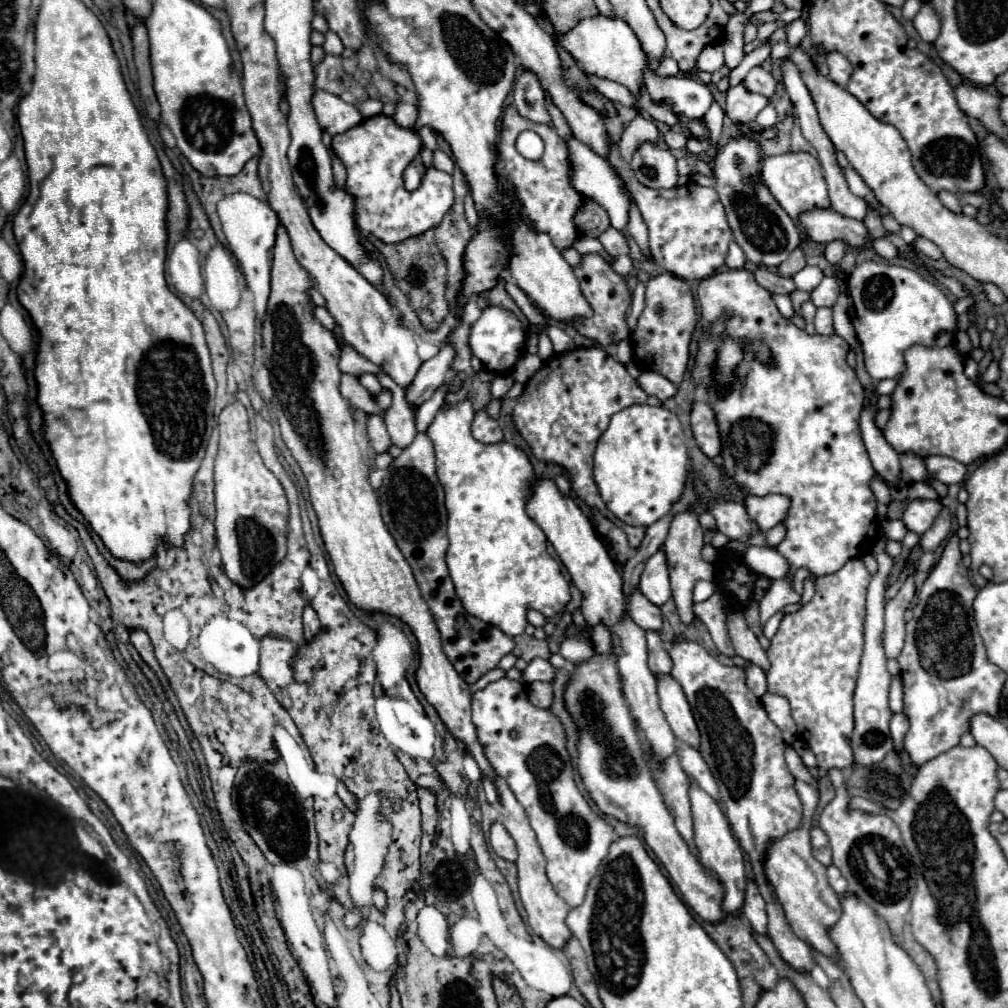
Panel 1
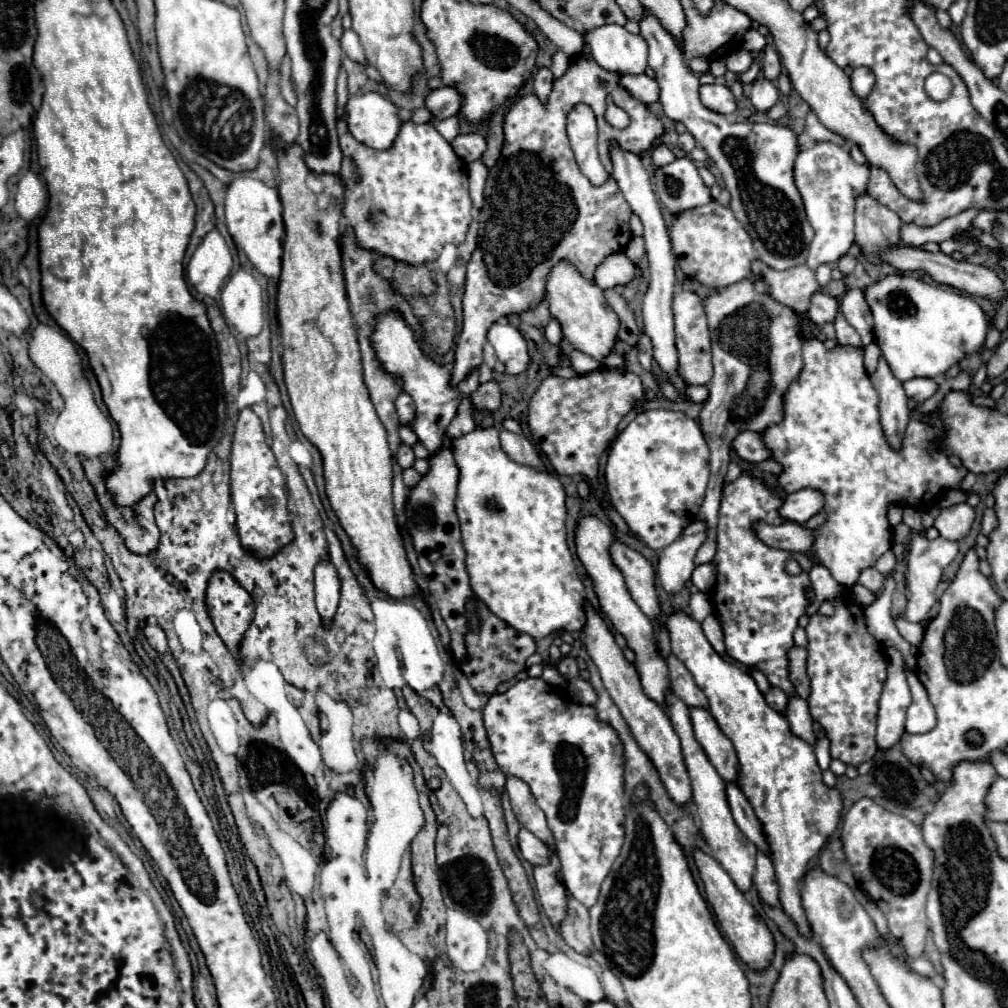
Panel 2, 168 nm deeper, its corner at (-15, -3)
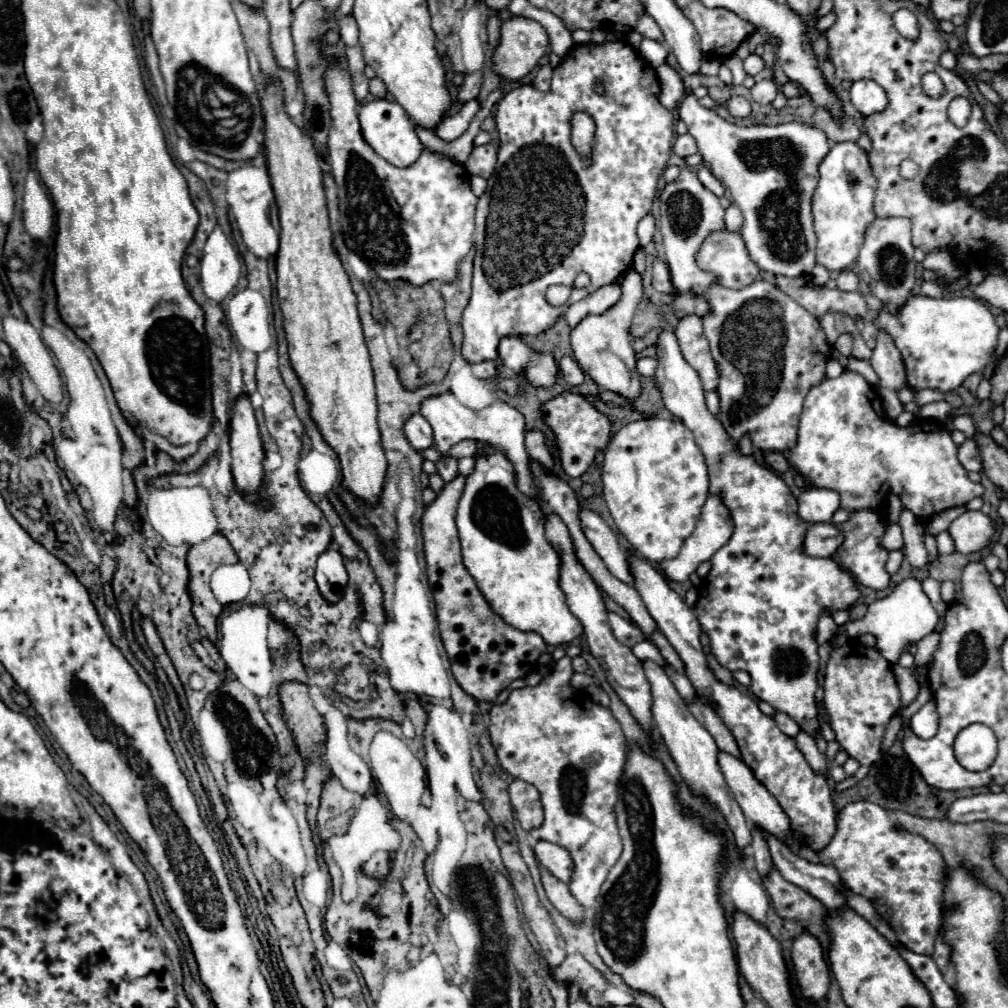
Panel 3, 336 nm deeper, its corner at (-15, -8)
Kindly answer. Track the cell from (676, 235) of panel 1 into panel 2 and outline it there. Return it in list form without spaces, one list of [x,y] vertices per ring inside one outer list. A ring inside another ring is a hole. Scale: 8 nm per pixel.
[[[712,199],[712,203],[706,203],[704,207],[694,207],[692,211],[670,215],[668,231],[678,267],[690,279],[708,287],[724,289],[752,275],[750,263],[758,259],[756,249],[752,249],[752,239],[744,231],[744,227],[740,227],[734,211],[726,205],[720,205],[716,199]]]

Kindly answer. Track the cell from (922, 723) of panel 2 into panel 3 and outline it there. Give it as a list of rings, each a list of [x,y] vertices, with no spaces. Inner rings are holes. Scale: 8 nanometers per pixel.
[[[930,700],[926,702],[912,718],[910,718],[910,728],[916,736],[920,738],[932,738],[938,732],[938,712],[936,712],[936,702]]]

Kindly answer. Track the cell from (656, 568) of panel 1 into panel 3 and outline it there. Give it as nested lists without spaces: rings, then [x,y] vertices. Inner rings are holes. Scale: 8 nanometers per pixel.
[[[710,492],[710,494],[708,494],[708,500],[706,500],[706,504],[704,504],[700,522],[696,524],[696,530],[692,532],[692,536],[684,542],[680,554],[678,554],[676,558],[672,558],[672,560],[662,562],[662,568],[664,568],[666,576],[672,578],[672,580],[676,580],[676,582],[688,580],[688,576],[690,576],[702,562],[710,560],[710,558],[714,556],[714,552],[720,550],[730,538],[732,538],[732,518],[730,518],[730,512],[728,512],[728,508],[724,508],[720,496],[716,496],[716,494]]]

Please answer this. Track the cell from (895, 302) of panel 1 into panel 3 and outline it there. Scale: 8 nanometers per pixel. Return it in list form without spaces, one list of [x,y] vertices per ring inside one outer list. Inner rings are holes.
[[[912,296],[898,314],[880,308],[878,326],[894,338],[894,344],[902,352],[908,386],[914,390],[936,388],[940,392],[956,390],[970,374],[984,370],[986,364],[994,360],[1000,332],[990,308],[984,302],[966,296]]]

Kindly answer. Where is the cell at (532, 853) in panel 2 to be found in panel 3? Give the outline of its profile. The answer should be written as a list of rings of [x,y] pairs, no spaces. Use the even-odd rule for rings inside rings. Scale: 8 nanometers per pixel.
[[[538,842],[536,848],[536,858],[538,862],[548,868],[556,878],[560,878],[562,882],[570,884],[572,878],[572,856],[566,848],[552,844],[552,842]]]

